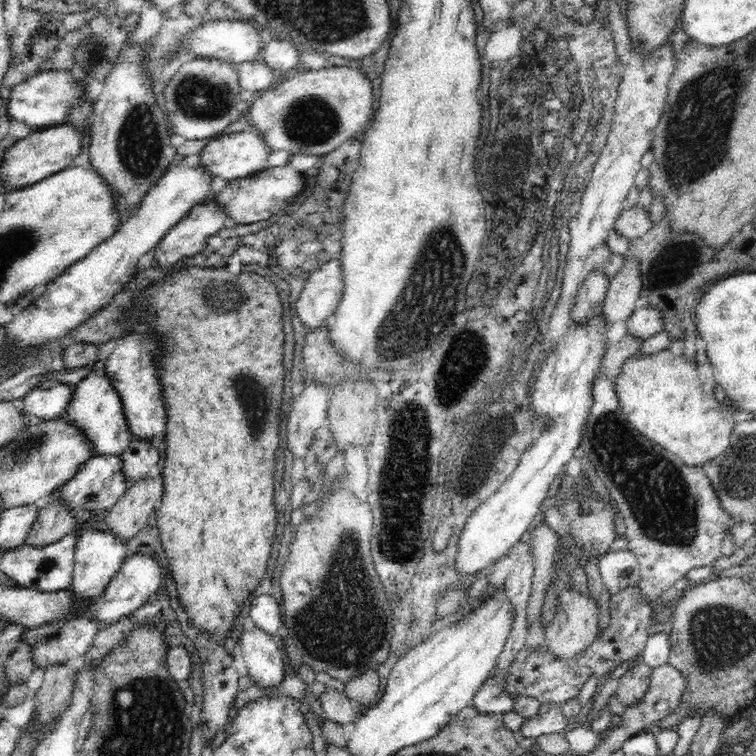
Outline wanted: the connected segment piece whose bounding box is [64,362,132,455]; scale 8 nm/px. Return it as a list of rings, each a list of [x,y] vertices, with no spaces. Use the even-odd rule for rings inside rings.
[[[101,362],[98,368],[83,378],[78,384],[75,384],[73,397],[70,399],[69,405],[65,408],[64,418],[69,419],[69,422],[73,422],[73,425],[77,426],[78,430],[85,431],[86,439],[90,439],[90,447],[93,448],[94,455],[122,455],[122,452],[129,446],[132,438],[126,422],[121,398],[117,390],[113,387],[112,379],[101,368]]]

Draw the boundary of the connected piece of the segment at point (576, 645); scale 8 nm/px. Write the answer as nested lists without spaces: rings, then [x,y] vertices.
[[[568,590],[565,600],[556,608],[556,614],[545,628],[545,647],[556,658],[574,658],[586,650],[598,632],[598,600],[590,594]]]

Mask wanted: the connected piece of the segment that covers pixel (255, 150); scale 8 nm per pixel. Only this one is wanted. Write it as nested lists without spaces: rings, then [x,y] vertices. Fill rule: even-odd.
[[[231,129],[222,135],[213,137],[195,159],[211,176],[220,176],[228,181],[251,177],[259,171],[269,168],[268,156],[270,149],[266,148],[266,141],[256,131],[240,131]]]

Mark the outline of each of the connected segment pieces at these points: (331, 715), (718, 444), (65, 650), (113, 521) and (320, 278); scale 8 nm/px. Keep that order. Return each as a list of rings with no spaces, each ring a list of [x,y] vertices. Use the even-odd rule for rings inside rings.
[[[328,688],[317,696],[321,702],[324,717],[347,728],[358,720],[356,704],[345,693],[338,693],[336,689]]]
[[[664,349],[654,354],[634,354],[632,358],[628,358],[626,362],[622,364],[622,368],[620,368],[618,377],[614,381],[615,392],[618,395],[618,402],[620,407],[622,407],[622,412],[624,413],[624,415],[626,415],[626,420],[630,422],[630,424],[634,426],[634,428],[638,432],[640,432],[640,434],[644,434],[644,436],[646,436],[648,440],[652,440],[652,442],[660,444],[660,447],[665,452],[674,454],[676,457],[680,458],[680,460],[682,460],[682,463],[686,464],[686,466],[688,467],[703,466],[704,463],[709,462],[711,459],[714,459],[716,458],[716,456],[722,454],[722,452],[725,452],[726,448],[730,446],[732,430],[734,430],[734,426],[736,426],[737,424],[736,421],[730,423],[730,419],[734,417],[734,414],[736,414],[736,408],[732,406],[730,399],[728,399],[727,402],[729,408],[731,408],[730,412],[728,412],[728,414],[724,414],[722,413],[722,411],[720,411],[721,403],[720,401],[718,401],[718,399],[715,399],[713,396],[712,400],[706,400],[706,398],[704,398],[704,396],[709,395],[705,393],[704,388],[702,387],[702,382],[700,380],[701,379],[696,364],[688,361],[688,359],[686,359],[682,355],[675,356],[668,349]]]
[[[68,617],[66,620],[55,620],[50,624],[33,629],[26,629],[21,634],[21,643],[29,644],[32,651],[32,662],[36,668],[46,668],[50,664],[68,662],[72,658],[78,658],[93,647],[92,641],[98,631],[102,629],[100,622],[92,617]]]
[[[159,473],[129,484],[119,498],[119,502],[104,513],[101,526],[118,537],[122,543],[132,540],[144,525],[150,514],[162,506],[161,496],[164,491],[164,479]]]
[[[331,259],[326,264],[318,267],[318,270],[308,277],[304,288],[296,302],[296,312],[298,312],[298,320],[308,328],[320,328],[324,326],[326,319],[334,314],[338,303],[341,301],[344,290],[342,278],[342,267],[339,259]]]

